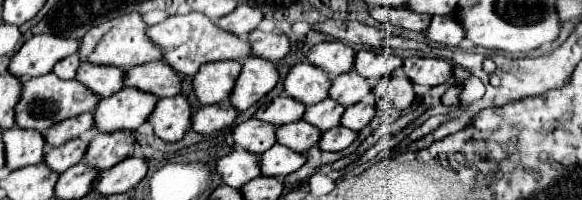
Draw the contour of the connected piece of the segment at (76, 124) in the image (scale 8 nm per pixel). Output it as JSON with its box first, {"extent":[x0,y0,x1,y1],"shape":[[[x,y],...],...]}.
{"extent":[44,112,94,148],"shape":[[[84,112],[84,114],[72,116],[68,120],[62,120],[62,122],[54,124],[52,128],[48,128],[44,132],[44,140],[46,140],[48,148],[56,148],[56,146],[76,138],[78,134],[90,130],[90,128],[94,128],[94,116],[90,112]]]}

